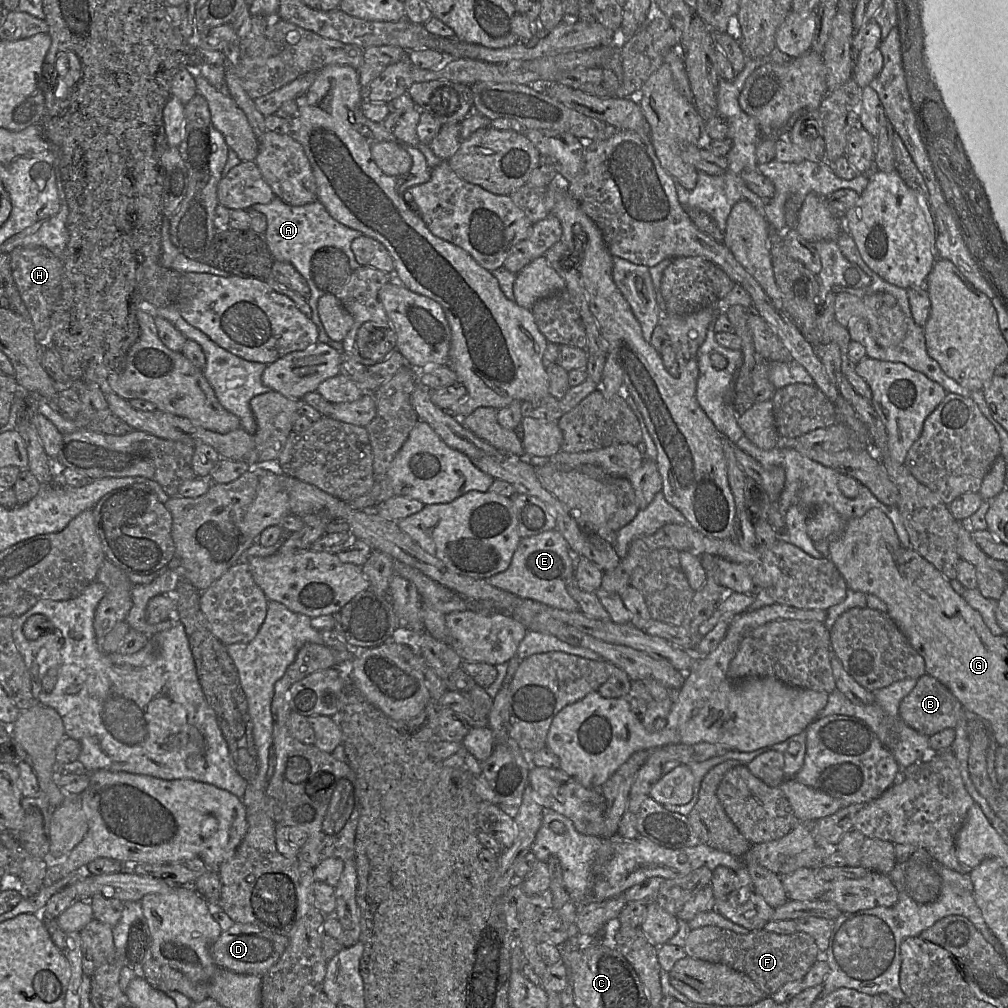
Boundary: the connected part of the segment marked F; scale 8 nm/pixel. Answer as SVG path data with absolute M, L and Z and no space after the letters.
M703 926L689 931L683 949L688 957L726 965L747 975L767 996L789 982L802 981L821 957L814 938L804 932L777 934L761 929L738 934L716 926Z

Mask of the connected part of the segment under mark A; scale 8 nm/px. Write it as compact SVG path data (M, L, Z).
M275 197L268 204L256 204L251 209L262 213L266 217L267 228L263 238L272 258L290 264L307 282L310 289L308 304L312 310L310 319L317 327L318 343L327 344L335 350L343 352L342 343L335 342L327 336L319 318L318 300L326 293L318 289L312 280L311 260L313 255L321 249L336 248L347 256L353 271L359 268L360 265L357 263L351 250L351 243L355 238L363 234L334 220L318 200L303 206L290 206Z

